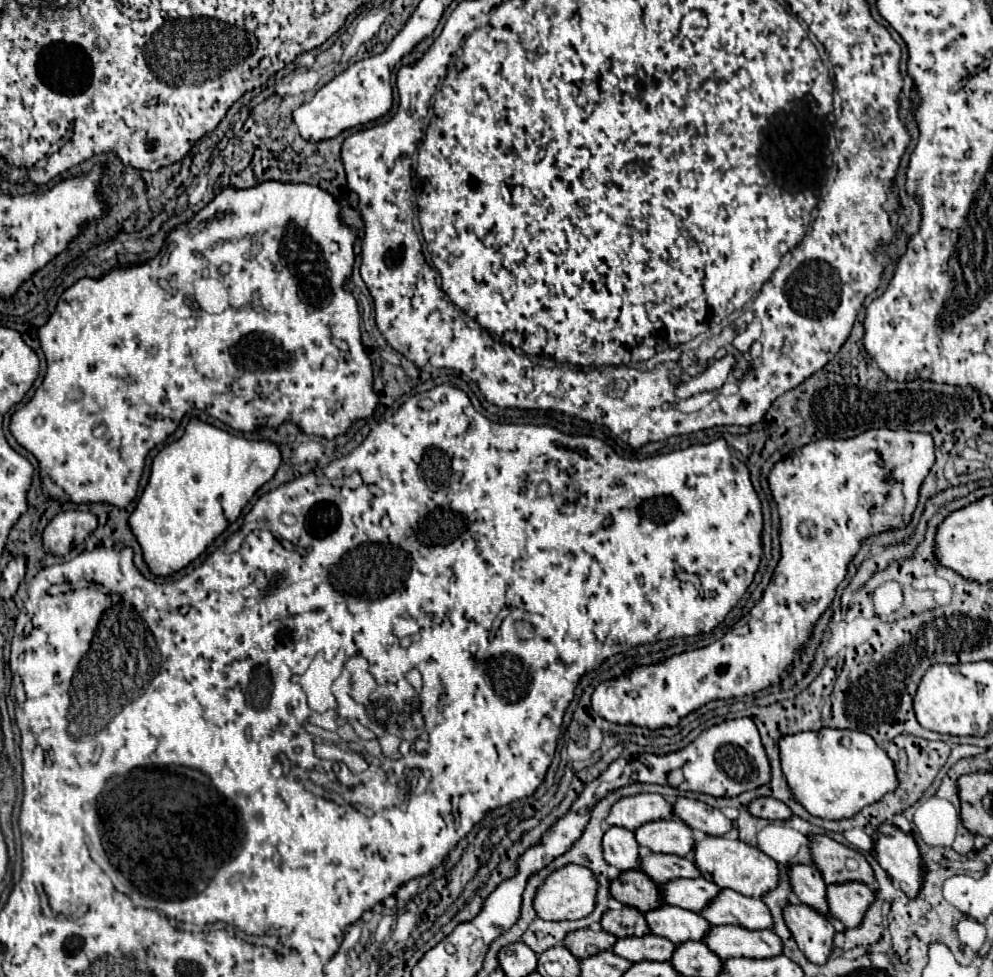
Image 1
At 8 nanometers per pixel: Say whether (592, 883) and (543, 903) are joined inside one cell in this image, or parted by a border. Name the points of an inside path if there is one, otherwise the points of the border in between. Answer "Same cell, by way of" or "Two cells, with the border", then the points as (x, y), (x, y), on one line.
Same cell, by way of (571, 881)

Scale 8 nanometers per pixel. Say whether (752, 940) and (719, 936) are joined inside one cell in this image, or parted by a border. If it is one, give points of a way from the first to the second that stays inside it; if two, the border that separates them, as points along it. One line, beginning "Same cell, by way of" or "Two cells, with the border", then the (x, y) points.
Same cell, by way of (735, 937)

